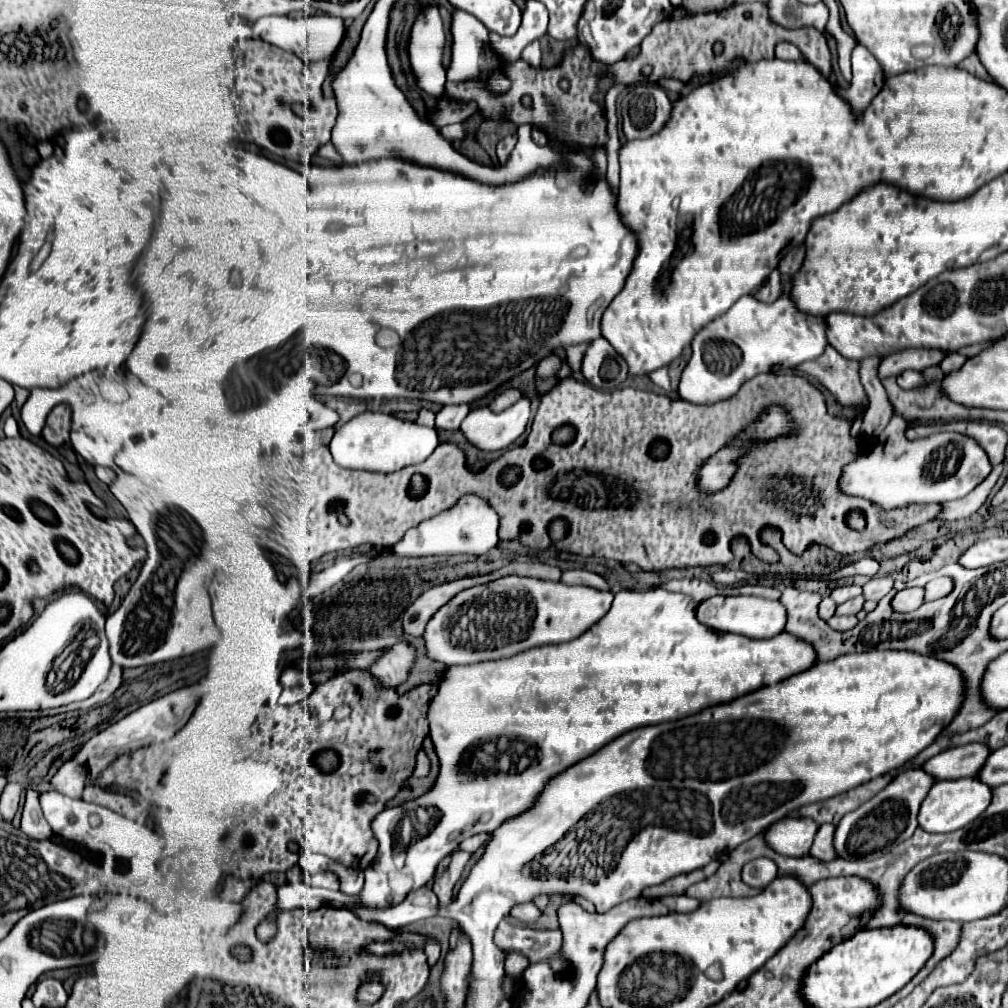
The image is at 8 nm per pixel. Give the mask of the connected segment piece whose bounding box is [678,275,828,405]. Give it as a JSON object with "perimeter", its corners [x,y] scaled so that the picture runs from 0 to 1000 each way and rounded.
{"perimeter":[[[776,273],[775,279],[776,293],[768,301],[756,301],[746,293],[734,295],[724,309],[704,318],[688,332],[685,340],[687,354],[681,360],[673,380],[675,396],[688,402],[708,402],[728,394],[738,378],[756,368],[764,368],[768,362],[784,366],[798,358],[808,358],[817,350],[821,342],[817,316],[800,313],[790,305],[784,297],[784,273]]]}

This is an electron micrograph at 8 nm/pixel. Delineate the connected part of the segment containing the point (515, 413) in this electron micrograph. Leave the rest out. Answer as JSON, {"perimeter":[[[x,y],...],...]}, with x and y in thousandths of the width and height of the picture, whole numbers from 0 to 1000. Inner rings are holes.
{"perimeter":[[[518,392],[498,410],[488,410],[484,404],[468,406],[458,418],[460,432],[480,447],[494,447],[510,439],[522,426],[526,416],[526,396]]]}

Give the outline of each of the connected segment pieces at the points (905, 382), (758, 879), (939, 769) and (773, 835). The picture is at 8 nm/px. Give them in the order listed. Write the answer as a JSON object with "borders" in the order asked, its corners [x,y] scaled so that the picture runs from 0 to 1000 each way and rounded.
{"borders":[[[[897,368],[889,374],[891,382],[895,386],[909,386],[909,384],[919,384],[919,374],[913,368]]],[[[750,852],[736,860],[736,874],[748,882],[758,882],[771,870],[772,860],[764,852]]],[[[962,737],[931,747],[915,759],[915,765],[925,769],[929,775],[966,771],[972,765],[974,755],[978,755],[978,749],[982,749],[982,745],[978,745],[974,737]]],[[[778,811],[772,816],[766,816],[758,824],[758,834],[764,842],[774,848],[782,850],[796,850],[802,848],[812,818],[808,813],[792,813],[792,811]]]]}

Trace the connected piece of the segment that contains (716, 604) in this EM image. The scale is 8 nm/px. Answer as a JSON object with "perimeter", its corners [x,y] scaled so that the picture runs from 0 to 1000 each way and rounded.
{"perimeter":[[[730,590],[730,592],[704,592],[696,596],[690,604],[690,614],[710,626],[732,628],[744,634],[764,634],[778,626],[780,620],[780,604],[774,596],[764,596],[758,592],[744,592],[744,590]]]}

